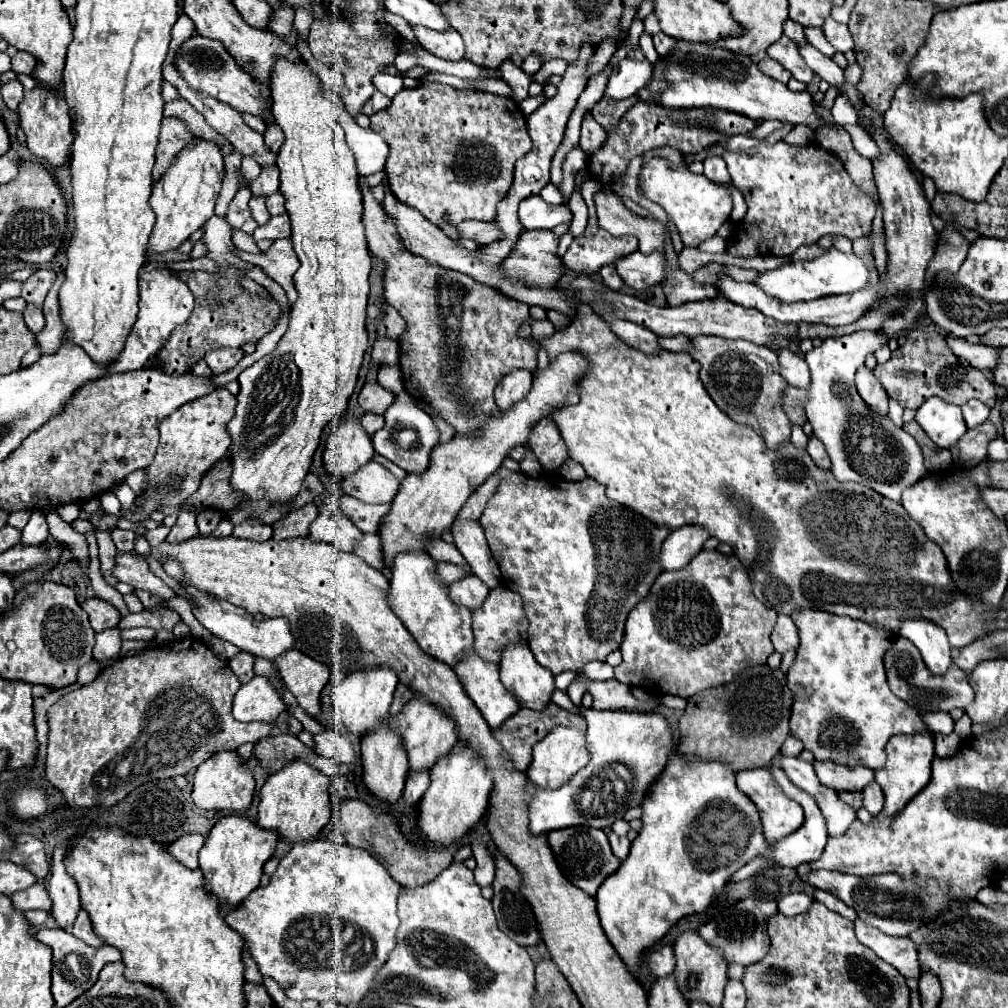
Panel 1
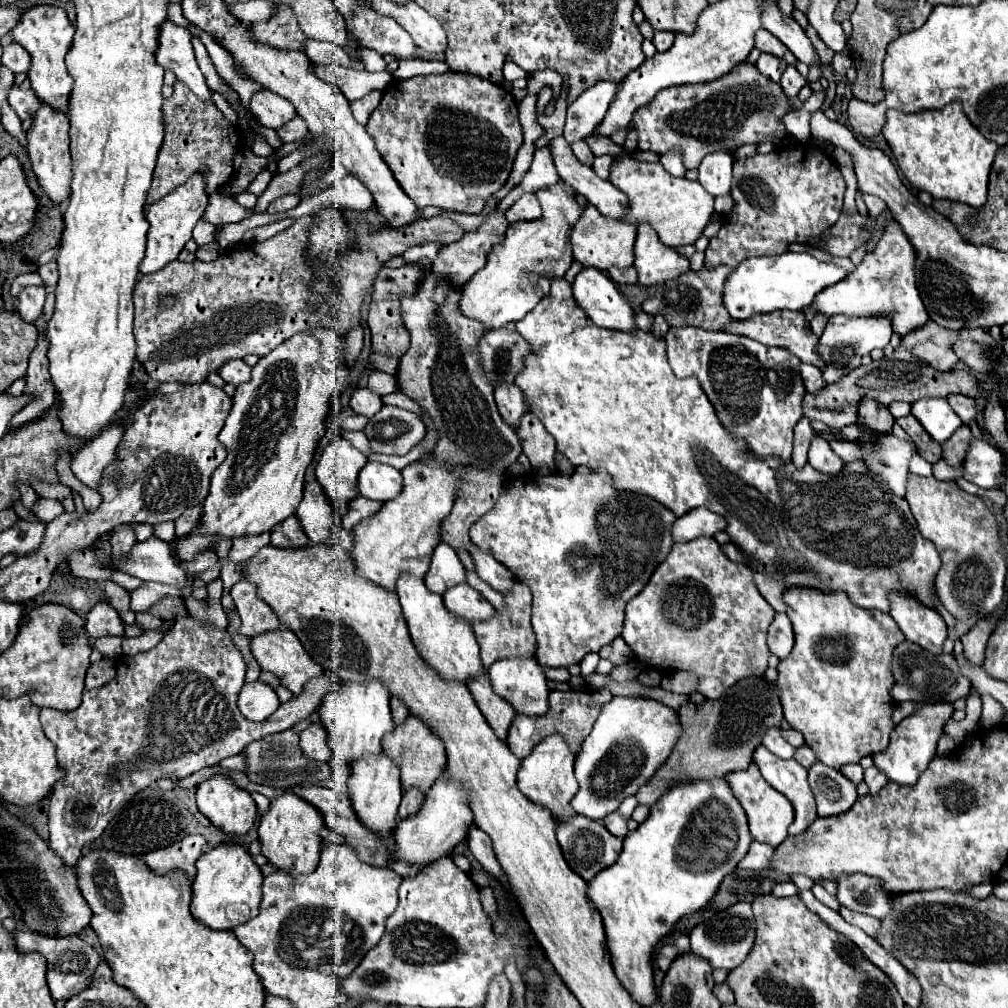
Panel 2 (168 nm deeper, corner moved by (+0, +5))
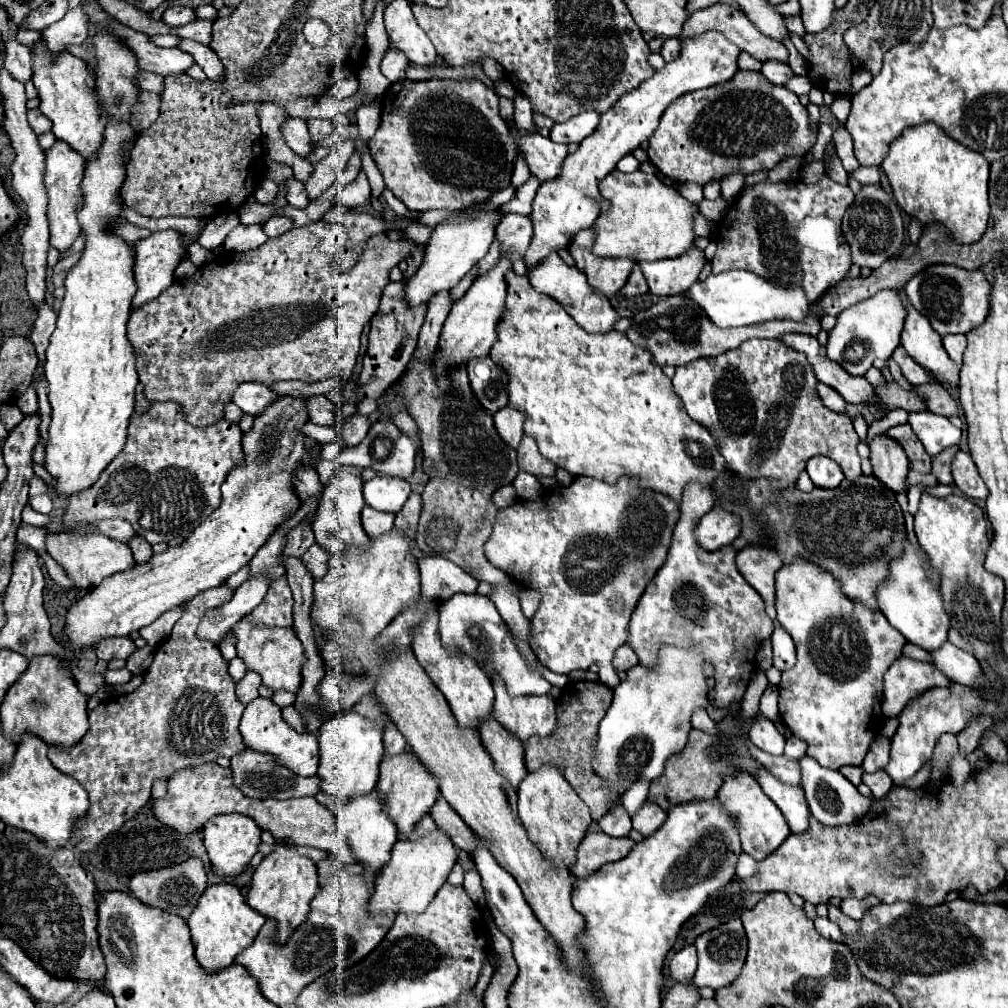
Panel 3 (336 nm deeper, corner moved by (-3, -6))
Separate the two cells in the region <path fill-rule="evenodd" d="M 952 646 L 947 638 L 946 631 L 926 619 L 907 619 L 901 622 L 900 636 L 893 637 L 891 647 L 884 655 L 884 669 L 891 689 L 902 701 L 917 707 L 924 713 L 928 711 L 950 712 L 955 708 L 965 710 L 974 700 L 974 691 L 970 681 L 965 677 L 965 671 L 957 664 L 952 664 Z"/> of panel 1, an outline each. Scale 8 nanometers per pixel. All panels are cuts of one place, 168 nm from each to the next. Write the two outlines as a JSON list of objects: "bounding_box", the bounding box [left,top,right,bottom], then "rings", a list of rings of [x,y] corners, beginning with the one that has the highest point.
[{"bounding_box":[900,619,952,675],"rings":[[[907,619],[901,622],[900,637],[917,647],[932,675],[948,673],[952,664],[952,646],[943,628],[926,619]]]},{"bounding_box":[884,637,974,713],"rings":[[[893,637],[891,647],[884,655],[884,669],[891,692],[924,713],[928,711],[950,712],[955,708],[965,710],[974,700],[974,691],[970,681],[965,677],[965,671],[960,669],[957,664],[951,664],[947,674],[932,675],[917,647],[913,646],[905,637]]]}]

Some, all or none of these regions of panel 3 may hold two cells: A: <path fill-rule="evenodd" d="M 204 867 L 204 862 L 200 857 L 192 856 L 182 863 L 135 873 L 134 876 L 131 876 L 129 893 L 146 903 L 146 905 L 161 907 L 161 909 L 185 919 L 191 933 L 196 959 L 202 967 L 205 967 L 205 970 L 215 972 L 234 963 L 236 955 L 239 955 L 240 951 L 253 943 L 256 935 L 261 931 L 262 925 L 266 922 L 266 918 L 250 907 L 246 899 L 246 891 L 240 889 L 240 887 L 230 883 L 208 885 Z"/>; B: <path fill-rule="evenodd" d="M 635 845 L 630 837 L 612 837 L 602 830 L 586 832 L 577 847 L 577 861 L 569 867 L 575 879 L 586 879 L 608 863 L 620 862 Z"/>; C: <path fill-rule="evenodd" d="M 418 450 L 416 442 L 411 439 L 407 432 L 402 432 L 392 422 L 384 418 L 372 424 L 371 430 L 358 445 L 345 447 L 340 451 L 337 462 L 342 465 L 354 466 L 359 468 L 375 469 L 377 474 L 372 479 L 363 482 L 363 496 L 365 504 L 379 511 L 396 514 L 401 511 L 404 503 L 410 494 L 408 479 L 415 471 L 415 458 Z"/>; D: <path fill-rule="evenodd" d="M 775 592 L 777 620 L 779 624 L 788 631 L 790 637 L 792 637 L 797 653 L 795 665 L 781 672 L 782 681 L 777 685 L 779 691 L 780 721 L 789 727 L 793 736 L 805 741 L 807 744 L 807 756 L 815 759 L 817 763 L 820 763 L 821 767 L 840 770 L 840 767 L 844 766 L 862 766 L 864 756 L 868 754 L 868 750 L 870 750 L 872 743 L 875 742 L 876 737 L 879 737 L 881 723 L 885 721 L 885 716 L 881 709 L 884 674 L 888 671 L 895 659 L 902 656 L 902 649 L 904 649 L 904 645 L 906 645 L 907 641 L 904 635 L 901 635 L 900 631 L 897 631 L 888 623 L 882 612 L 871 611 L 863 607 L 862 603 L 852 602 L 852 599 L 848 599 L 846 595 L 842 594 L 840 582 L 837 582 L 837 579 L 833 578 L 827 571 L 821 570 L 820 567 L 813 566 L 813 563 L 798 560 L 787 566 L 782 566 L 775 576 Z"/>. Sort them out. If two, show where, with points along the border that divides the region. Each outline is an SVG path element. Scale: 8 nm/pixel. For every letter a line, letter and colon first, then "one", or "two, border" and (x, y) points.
A: two, border (208, 885), (197, 898), (186, 921)
B: one
C: two, border (377, 474), (400, 476), (405, 479)
D: one

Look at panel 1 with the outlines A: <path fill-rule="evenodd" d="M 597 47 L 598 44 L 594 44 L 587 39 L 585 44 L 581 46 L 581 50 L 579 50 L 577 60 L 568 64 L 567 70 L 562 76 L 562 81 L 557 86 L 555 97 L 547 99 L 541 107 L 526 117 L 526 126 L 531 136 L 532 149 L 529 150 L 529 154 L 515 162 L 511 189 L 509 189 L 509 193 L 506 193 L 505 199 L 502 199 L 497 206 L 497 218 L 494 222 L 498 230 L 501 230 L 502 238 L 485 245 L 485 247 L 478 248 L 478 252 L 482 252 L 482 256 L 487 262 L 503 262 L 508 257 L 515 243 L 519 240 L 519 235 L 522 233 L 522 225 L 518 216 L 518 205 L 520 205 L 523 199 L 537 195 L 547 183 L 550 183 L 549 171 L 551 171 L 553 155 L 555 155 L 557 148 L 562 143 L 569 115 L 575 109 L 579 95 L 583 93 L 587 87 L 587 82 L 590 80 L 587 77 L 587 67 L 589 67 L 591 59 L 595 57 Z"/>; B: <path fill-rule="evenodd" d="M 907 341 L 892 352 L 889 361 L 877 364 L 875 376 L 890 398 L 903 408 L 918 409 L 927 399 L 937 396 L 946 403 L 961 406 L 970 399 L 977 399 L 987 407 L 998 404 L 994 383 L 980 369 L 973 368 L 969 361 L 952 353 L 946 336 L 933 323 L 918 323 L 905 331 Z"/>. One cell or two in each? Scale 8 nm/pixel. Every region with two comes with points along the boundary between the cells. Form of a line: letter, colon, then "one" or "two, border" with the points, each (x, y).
A: one
B: one

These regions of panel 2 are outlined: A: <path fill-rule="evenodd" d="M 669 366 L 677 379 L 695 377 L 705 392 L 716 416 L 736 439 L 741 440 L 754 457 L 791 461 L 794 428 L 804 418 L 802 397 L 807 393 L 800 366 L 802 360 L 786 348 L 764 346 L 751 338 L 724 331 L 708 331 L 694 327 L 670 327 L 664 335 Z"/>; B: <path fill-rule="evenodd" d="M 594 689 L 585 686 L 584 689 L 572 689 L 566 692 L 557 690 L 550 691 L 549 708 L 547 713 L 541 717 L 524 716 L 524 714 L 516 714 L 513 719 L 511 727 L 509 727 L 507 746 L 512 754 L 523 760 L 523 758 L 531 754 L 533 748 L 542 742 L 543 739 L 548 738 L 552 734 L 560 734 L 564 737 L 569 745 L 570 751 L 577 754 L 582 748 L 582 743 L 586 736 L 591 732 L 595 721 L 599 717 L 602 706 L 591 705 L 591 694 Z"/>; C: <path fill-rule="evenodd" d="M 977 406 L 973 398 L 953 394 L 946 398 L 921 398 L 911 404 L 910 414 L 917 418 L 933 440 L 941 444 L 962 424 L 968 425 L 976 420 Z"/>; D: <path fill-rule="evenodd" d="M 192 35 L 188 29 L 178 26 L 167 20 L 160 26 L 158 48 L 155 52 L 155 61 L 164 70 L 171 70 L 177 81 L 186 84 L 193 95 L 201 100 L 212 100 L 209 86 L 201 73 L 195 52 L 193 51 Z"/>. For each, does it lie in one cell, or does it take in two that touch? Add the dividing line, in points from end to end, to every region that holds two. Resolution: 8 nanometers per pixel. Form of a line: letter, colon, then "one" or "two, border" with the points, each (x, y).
A: one
B: one
C: two, border (946, 398), (948, 405), (963, 423)
D: one

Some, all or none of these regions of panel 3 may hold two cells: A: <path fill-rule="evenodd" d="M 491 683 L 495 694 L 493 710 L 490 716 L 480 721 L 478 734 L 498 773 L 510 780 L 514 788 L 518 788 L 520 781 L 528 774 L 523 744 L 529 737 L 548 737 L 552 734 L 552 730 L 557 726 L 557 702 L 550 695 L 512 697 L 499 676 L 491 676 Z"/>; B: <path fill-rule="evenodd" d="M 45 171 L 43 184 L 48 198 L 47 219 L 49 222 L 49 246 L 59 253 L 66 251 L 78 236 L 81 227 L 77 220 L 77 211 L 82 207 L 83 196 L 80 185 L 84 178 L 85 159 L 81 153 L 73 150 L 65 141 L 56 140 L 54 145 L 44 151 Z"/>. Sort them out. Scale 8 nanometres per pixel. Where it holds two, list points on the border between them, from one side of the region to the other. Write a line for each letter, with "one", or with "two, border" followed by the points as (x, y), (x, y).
A: two, border (490, 714), (507, 729), (524, 742)
B: one

